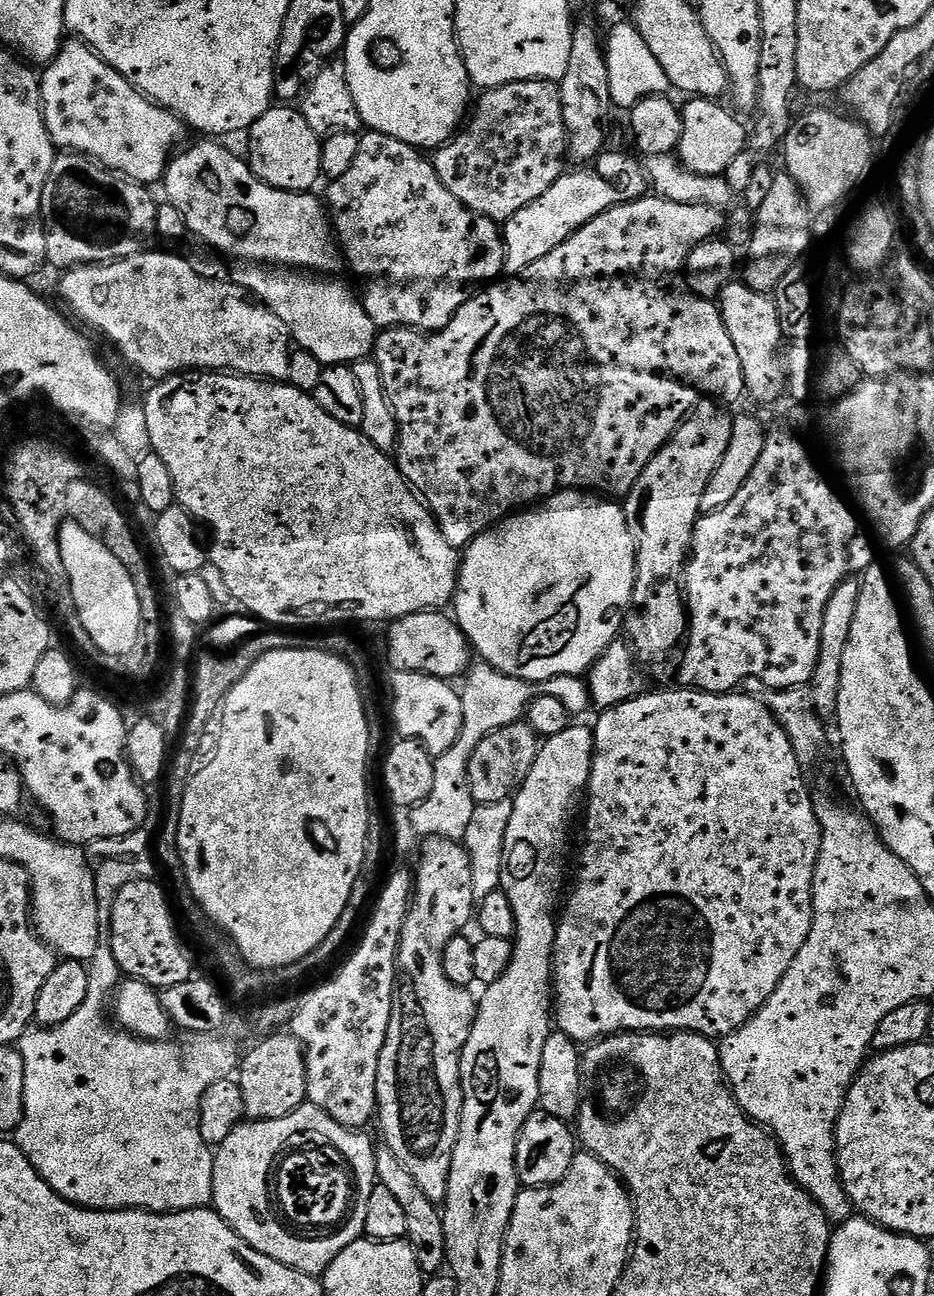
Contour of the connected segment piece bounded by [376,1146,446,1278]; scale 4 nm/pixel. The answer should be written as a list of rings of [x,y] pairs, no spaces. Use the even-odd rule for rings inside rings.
[[[386,1146],[376,1149],[376,1178],[379,1187],[390,1190],[390,1194],[394,1194],[394,1199],[402,1205],[402,1211],[406,1214],[406,1239],[414,1250],[414,1258],[418,1258],[418,1266],[424,1271],[425,1277],[437,1275],[446,1264],[446,1234],[441,1209],[428,1200],[422,1190],[418,1190],[418,1182],[412,1177],[410,1170],[406,1170],[406,1166],[402,1166],[402,1162],[398,1162],[398,1158]]]

